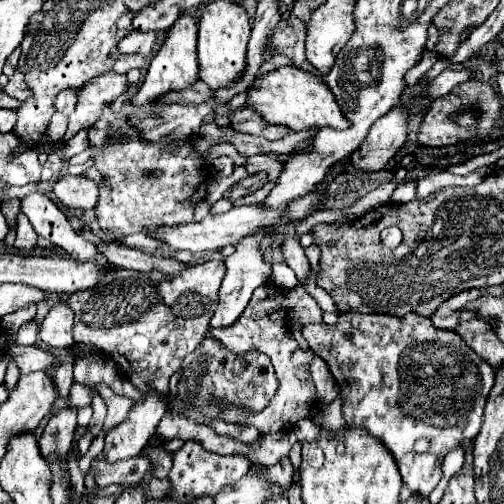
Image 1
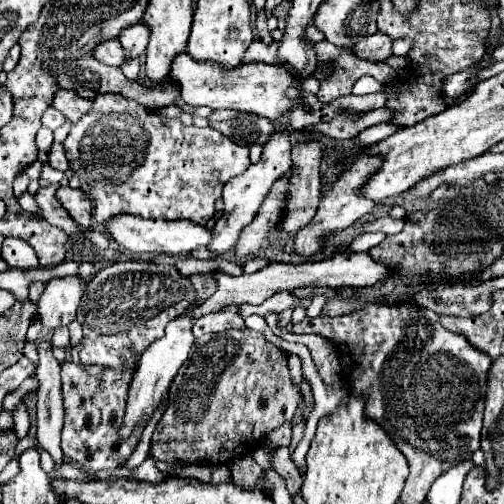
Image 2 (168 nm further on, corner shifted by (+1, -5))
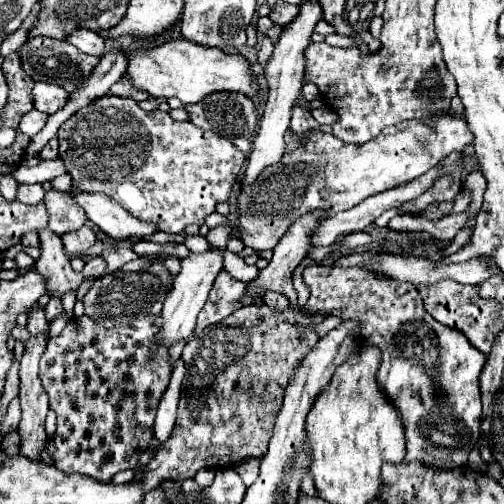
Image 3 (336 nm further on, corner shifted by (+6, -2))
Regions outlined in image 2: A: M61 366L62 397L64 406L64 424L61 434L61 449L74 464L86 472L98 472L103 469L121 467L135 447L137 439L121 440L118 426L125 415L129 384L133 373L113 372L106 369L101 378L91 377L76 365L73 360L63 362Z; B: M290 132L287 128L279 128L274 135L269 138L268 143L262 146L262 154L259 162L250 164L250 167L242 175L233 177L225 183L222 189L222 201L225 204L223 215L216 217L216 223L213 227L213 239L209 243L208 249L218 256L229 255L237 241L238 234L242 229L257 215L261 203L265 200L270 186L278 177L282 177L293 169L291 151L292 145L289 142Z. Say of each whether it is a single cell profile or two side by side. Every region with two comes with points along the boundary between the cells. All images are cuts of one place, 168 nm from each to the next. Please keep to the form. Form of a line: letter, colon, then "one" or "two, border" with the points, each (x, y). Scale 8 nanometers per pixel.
A: one
B: one

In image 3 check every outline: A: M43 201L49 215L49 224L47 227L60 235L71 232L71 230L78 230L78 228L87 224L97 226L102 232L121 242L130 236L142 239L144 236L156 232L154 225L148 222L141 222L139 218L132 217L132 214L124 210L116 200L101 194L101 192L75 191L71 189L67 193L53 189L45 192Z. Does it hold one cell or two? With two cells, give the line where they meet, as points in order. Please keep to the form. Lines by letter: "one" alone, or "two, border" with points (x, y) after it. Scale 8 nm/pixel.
A: two, border (69, 193), (70, 197), (85, 213), (88, 223)

